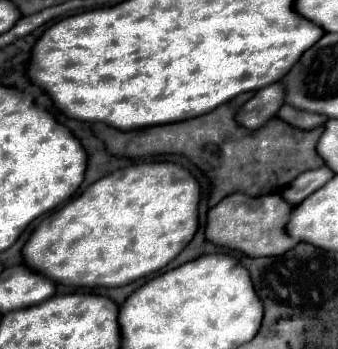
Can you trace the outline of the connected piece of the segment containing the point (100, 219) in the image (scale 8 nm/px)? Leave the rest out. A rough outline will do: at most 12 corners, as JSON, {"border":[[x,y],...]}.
{"border":[[119,169],[45,217],[23,265],[121,287],[193,239],[199,183]]}

